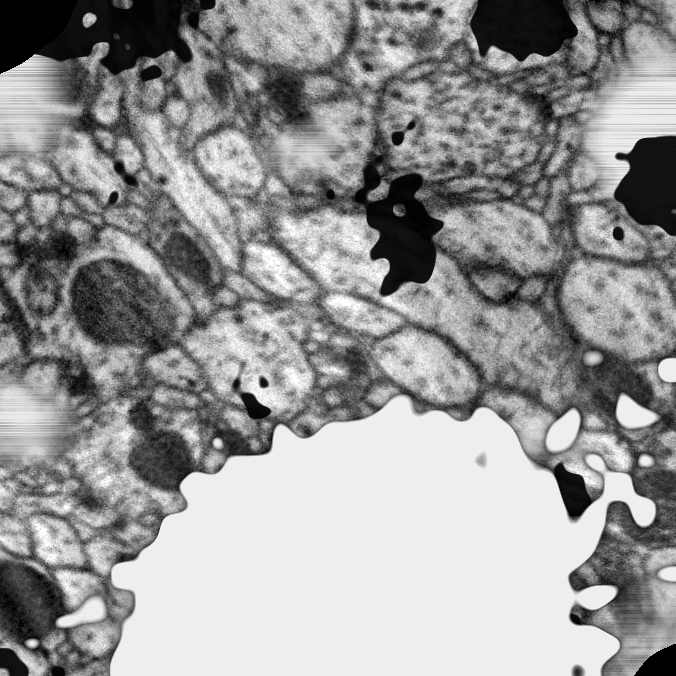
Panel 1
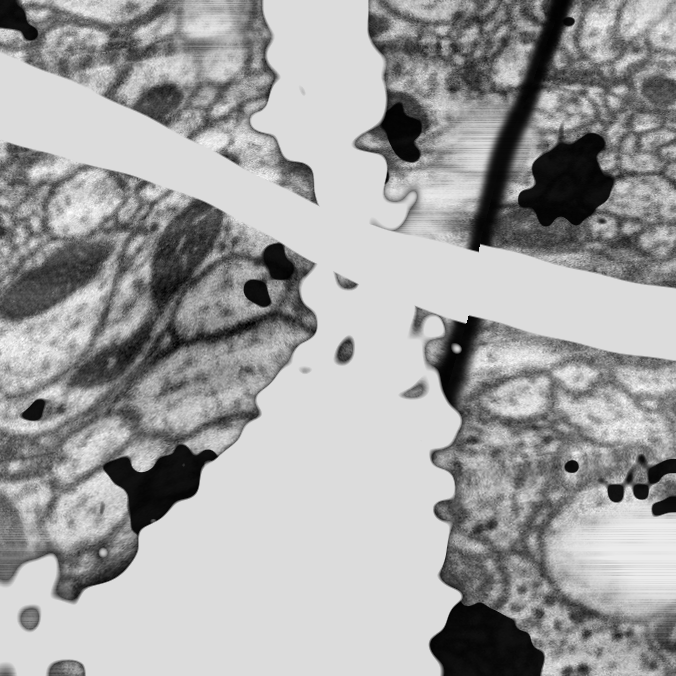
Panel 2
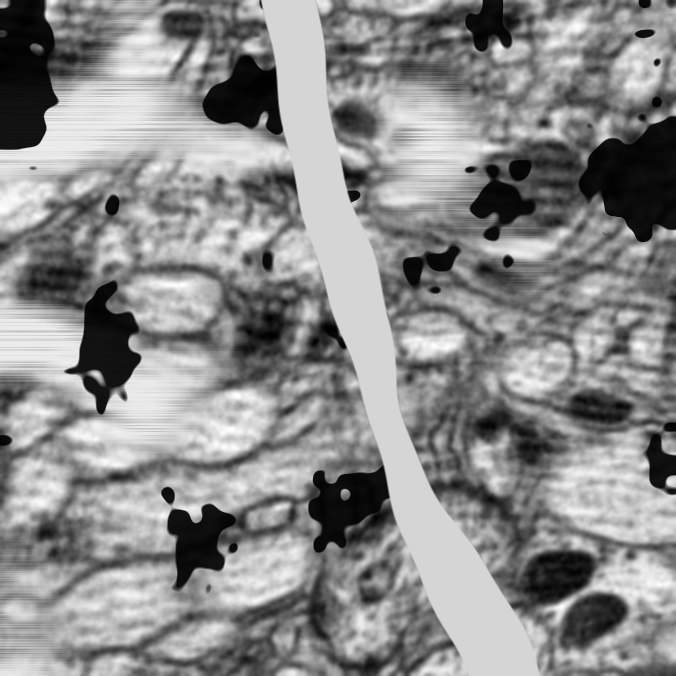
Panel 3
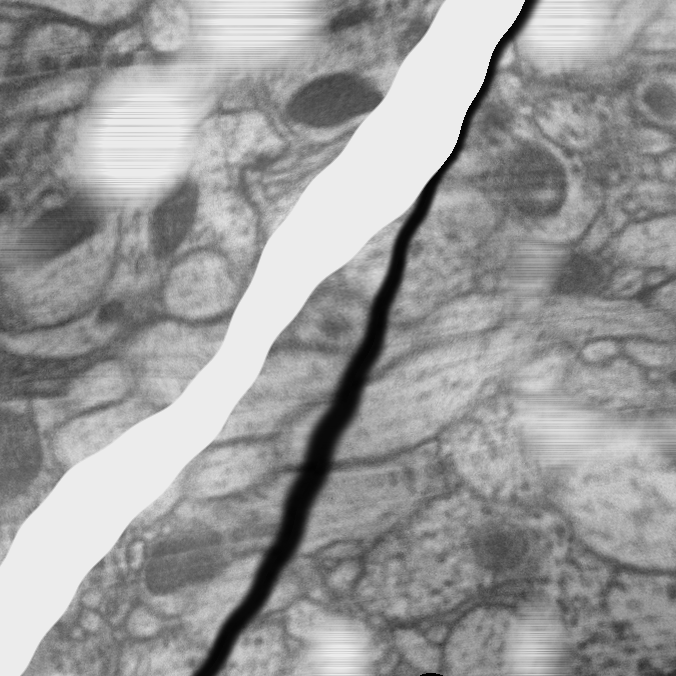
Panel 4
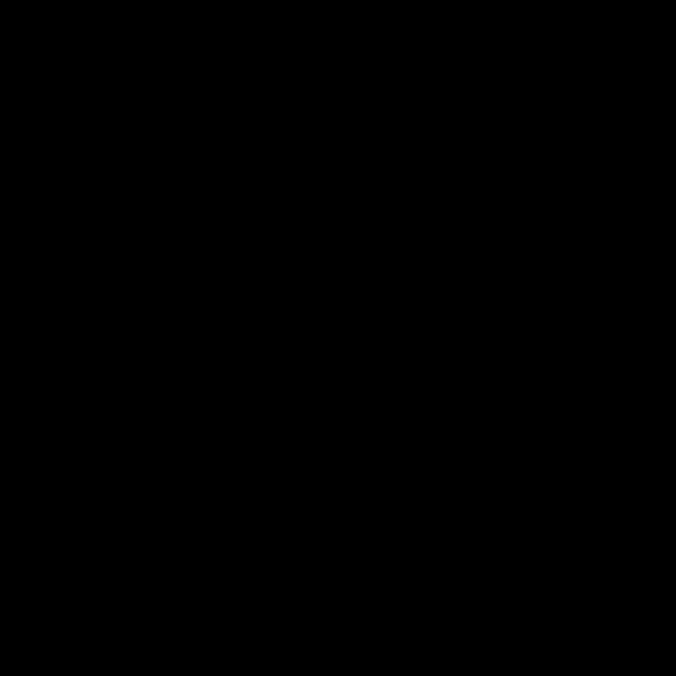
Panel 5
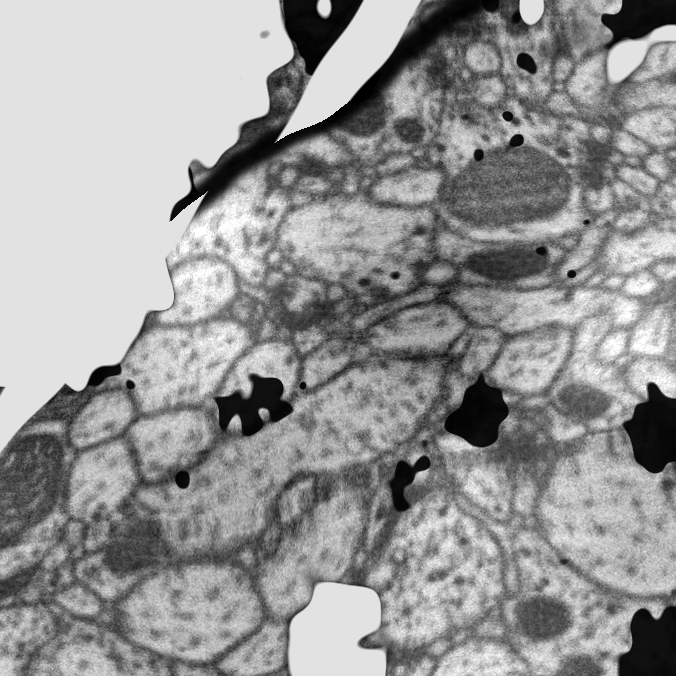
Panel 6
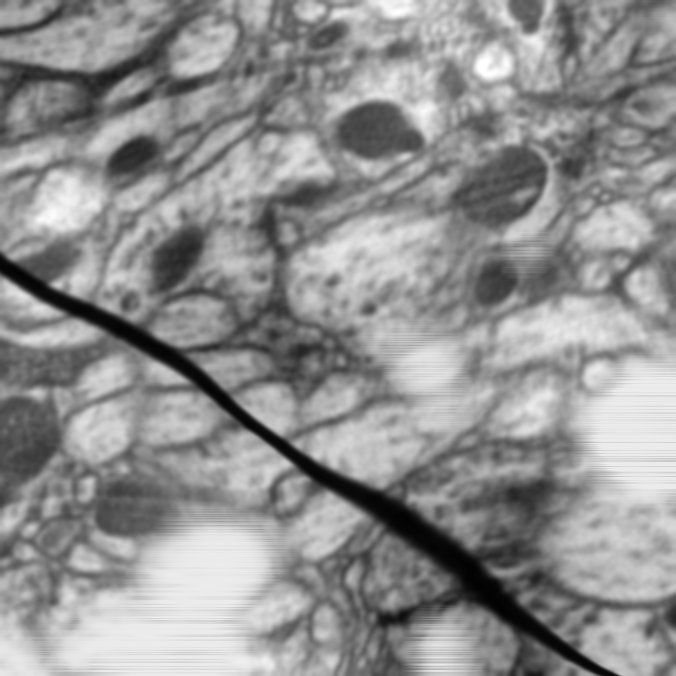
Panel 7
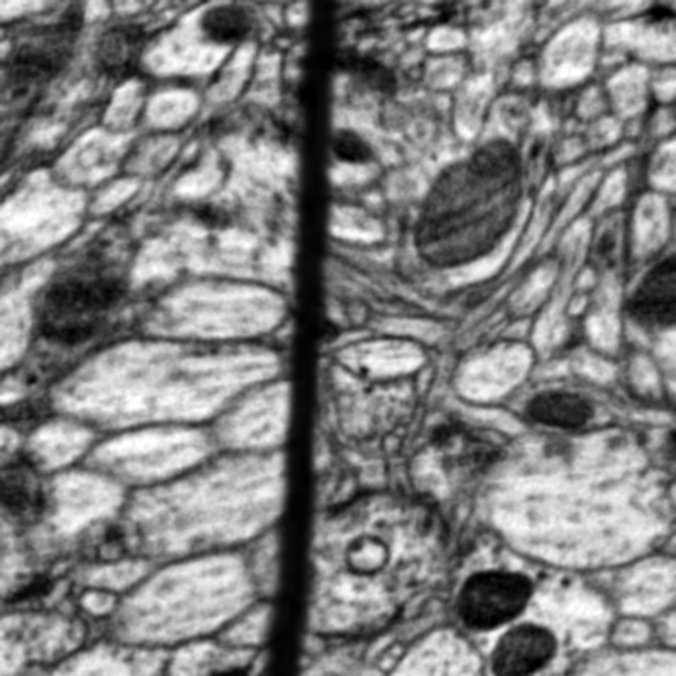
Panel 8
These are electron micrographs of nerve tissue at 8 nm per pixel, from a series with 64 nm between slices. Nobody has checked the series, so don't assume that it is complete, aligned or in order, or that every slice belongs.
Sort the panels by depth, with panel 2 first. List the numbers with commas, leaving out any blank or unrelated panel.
2, 4, 7, 1, 6, 3, 8

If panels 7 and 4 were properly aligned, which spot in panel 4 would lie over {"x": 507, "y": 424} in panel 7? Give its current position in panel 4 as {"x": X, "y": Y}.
{"x": 518, "y": 377}

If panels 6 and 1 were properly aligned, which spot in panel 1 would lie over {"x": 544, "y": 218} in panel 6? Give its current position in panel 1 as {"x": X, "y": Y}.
{"x": 137, "y": 269}

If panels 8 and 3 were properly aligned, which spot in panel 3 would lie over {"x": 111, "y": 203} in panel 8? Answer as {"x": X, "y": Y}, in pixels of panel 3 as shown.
{"x": 77, "y": 193}

